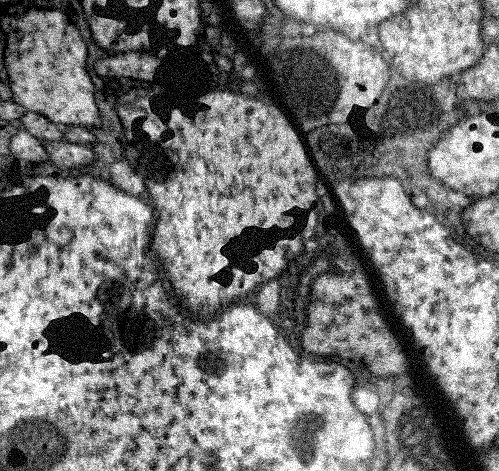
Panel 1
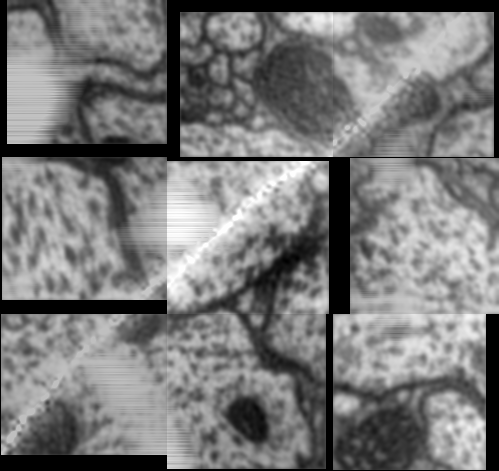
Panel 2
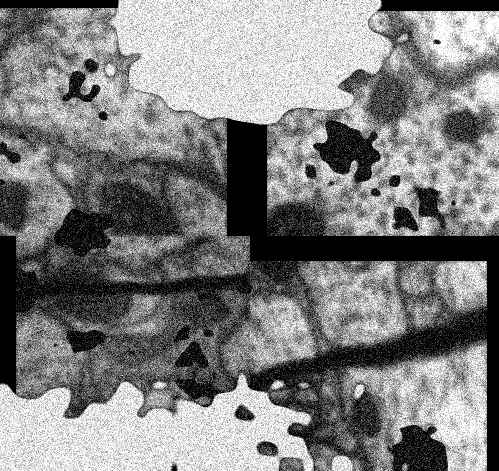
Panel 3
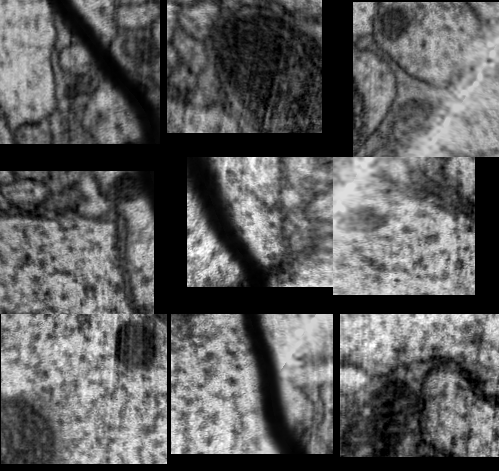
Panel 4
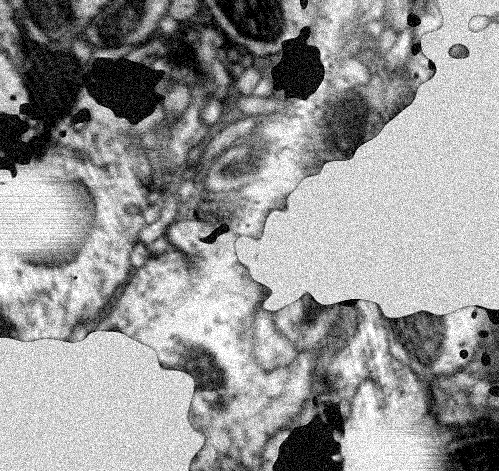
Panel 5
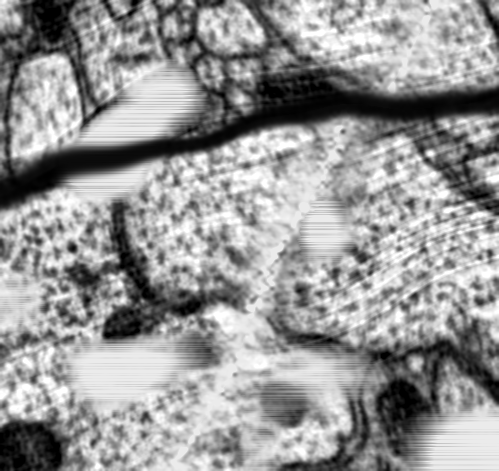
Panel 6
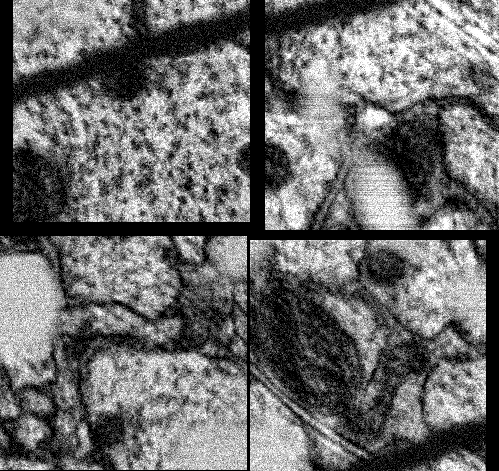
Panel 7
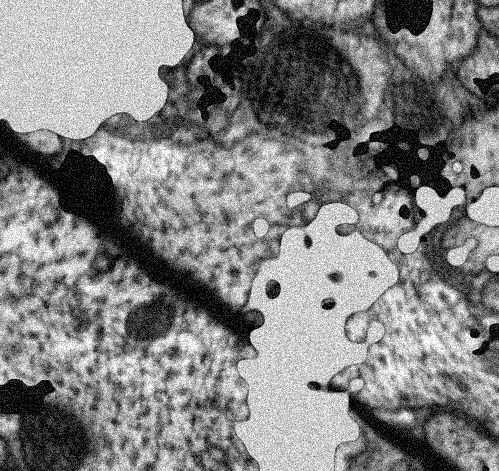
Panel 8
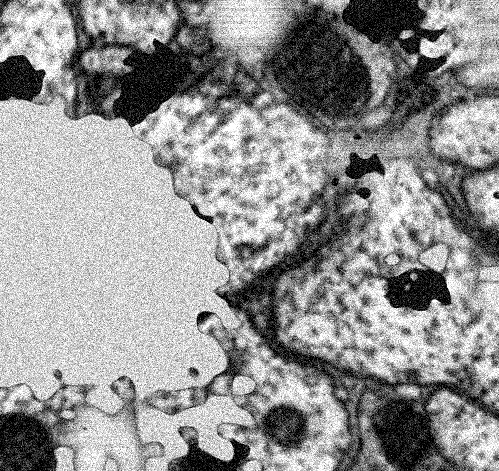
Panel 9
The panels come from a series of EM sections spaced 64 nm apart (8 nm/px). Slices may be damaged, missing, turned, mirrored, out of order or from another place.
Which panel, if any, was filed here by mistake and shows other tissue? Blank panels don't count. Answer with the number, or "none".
5

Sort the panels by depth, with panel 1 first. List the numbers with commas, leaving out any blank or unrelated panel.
1, 3, 6, 9, 8, 2, 7, 4

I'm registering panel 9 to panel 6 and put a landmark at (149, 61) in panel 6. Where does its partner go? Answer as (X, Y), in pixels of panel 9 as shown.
(158, 14)

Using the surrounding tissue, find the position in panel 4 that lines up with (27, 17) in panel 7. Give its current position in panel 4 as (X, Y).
(19, 249)

